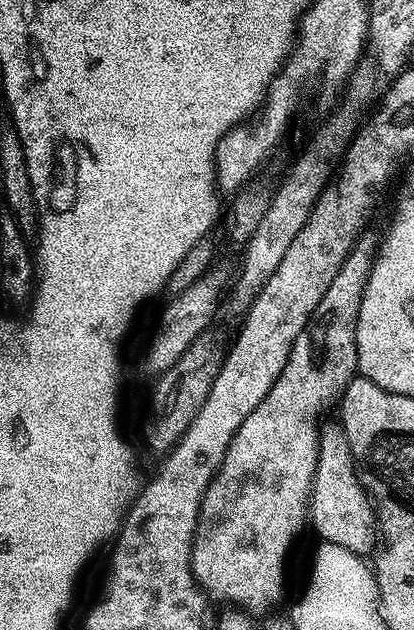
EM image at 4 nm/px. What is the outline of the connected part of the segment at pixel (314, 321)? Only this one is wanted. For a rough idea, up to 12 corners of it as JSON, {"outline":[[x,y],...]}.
{"outline":[[380,240],[344,258],[202,500],[207,593],[278,592],[314,415],[358,371]]}

